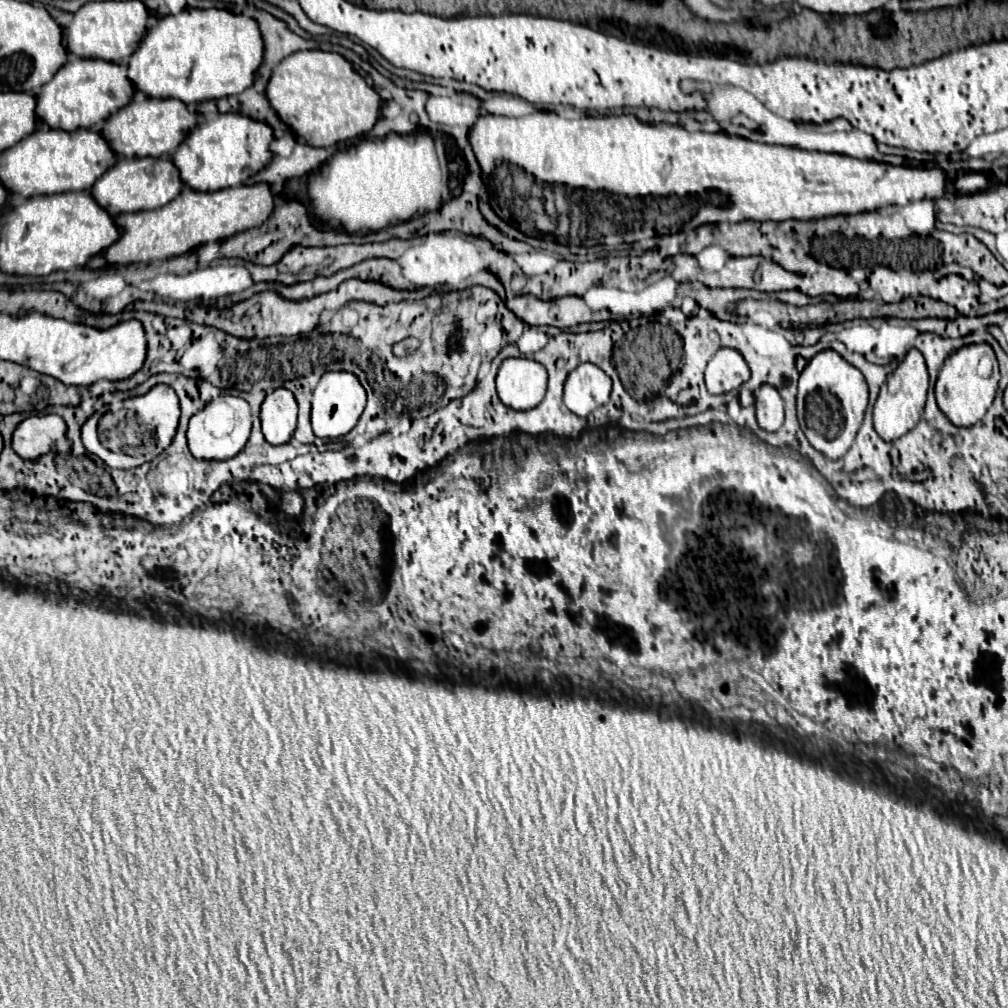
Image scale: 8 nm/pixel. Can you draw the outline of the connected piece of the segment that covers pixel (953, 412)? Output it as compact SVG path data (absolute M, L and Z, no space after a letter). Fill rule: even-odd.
M970 344L970 346L962 346L960 350L956 350L954 354L950 354L940 372L938 372L938 380L934 384L934 396L938 402L938 408L944 412L944 416L954 424L954 426L962 426L968 428L972 424L976 424L986 410L990 408L996 388L998 388L998 364L996 364L996 356L992 352L992 348L988 344ZM982 356L986 356L986 368L992 368L992 376L990 378L982 378L978 374L978 364L982 360Z

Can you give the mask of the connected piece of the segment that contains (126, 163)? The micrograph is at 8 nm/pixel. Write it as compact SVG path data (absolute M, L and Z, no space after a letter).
M118 158L116 164L96 180L92 194L94 200L108 208L110 214L118 216L124 212L140 212L140 210L156 210L174 200L182 190L184 182L180 180L178 168L164 158Z

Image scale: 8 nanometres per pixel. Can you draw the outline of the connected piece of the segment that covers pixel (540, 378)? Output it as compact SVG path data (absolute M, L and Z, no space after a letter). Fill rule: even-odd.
M528 358L502 360L496 374L496 392L504 406L528 410L536 406L546 392L546 368Z

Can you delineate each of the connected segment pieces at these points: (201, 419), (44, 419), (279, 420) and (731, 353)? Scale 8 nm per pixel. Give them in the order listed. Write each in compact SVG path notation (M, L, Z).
M222 394L210 400L200 412L192 414L186 430L190 454L198 460L228 460L244 448L250 434L250 426L252 426L252 412L248 402L238 396Z
M34 414L14 428L12 450L24 460L32 460L48 452L56 440L64 438L64 434L66 424L58 414Z
M276 388L274 392L266 394L260 406L260 422L268 444L280 446L292 438L296 430L296 412L296 398L290 390Z
M720 348L710 358L704 380L710 394L726 394L738 386L742 386L750 378L748 364L744 362L742 354L732 348Z

